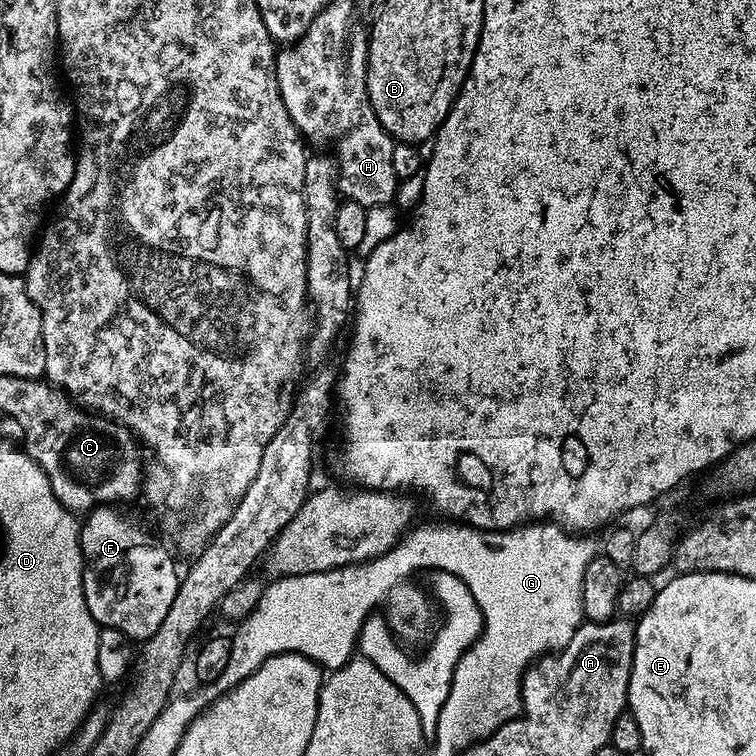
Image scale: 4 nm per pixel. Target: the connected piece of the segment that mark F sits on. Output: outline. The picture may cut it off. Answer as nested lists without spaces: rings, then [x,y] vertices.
[[[115,507],[93,508],[80,526],[80,549],[84,555],[84,597],[97,624],[122,630],[129,640],[148,640],[162,626],[162,618],[170,614],[170,602],[178,594],[182,579],[176,573],[172,556],[152,541],[148,532],[131,524]]]

